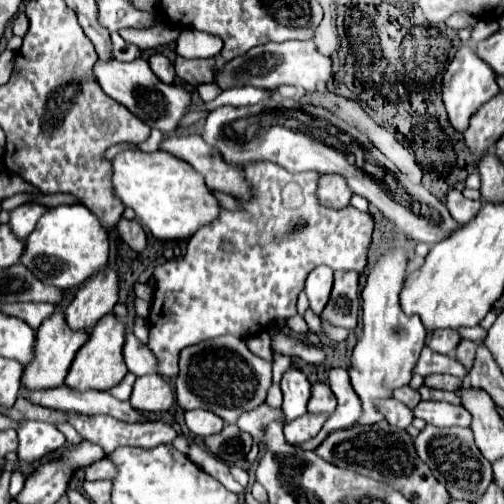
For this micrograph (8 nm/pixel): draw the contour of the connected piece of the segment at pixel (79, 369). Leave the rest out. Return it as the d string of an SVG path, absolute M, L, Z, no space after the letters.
M108 314L98 320L98 324L92 328L86 344L76 352L76 358L66 374L64 384L72 390L84 392L84 390L110 390L116 386L128 372L122 356L124 346L124 324L116 320L114 314Z

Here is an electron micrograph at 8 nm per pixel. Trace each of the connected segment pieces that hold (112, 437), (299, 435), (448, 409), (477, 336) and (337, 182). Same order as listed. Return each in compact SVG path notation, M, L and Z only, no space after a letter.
M72 416L70 424L82 434L84 440L96 442L106 454L112 454L120 446L156 448L174 440L176 430L162 422L128 424L112 416Z
M306 412L304 416L292 420L292 422L286 422L284 424L284 436L290 444L300 444L300 442L306 442L310 438L314 438L324 422L328 420L328 414L312 414L312 412Z
M420 402L414 408L414 416L426 420L432 426L470 426L472 416L464 406L454 406L450 402Z
M474 326L474 328L460 328L458 332L460 332L460 336L462 336L462 338L474 340L474 342L478 342L478 340L484 340L484 336L488 334L488 332L486 332L482 326Z
M328 174L328 176L320 176L318 178L318 202L326 208L332 208L332 210L340 210L340 208L346 208L350 204L350 198L352 198L352 190L348 188L348 184L344 184L344 178L342 176L336 176L336 174Z

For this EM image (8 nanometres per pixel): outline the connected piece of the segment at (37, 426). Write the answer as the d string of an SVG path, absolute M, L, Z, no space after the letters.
M22 420L18 428L18 438L18 458L26 462L38 462L46 454L66 446L66 438L56 426L36 420Z

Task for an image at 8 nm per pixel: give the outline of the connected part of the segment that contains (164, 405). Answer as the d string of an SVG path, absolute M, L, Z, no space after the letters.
M146 374L136 380L130 396L130 404L140 412L168 410L174 404L174 392L170 384L162 380L162 376Z

